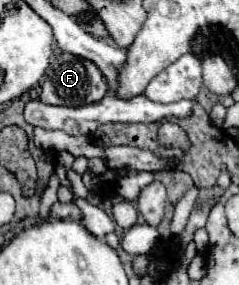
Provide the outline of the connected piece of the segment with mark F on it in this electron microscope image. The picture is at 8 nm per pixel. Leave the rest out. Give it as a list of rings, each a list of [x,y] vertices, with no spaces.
[[[61,53],[59,59],[55,57],[53,63],[49,65],[49,69],[47,69],[47,79],[43,83],[39,99],[47,105],[79,107],[83,103],[97,103],[107,93],[109,93],[109,85],[105,81],[105,77],[99,73],[95,63],[81,59],[81,57],[75,57],[75,55],[69,55],[69,53]]]

